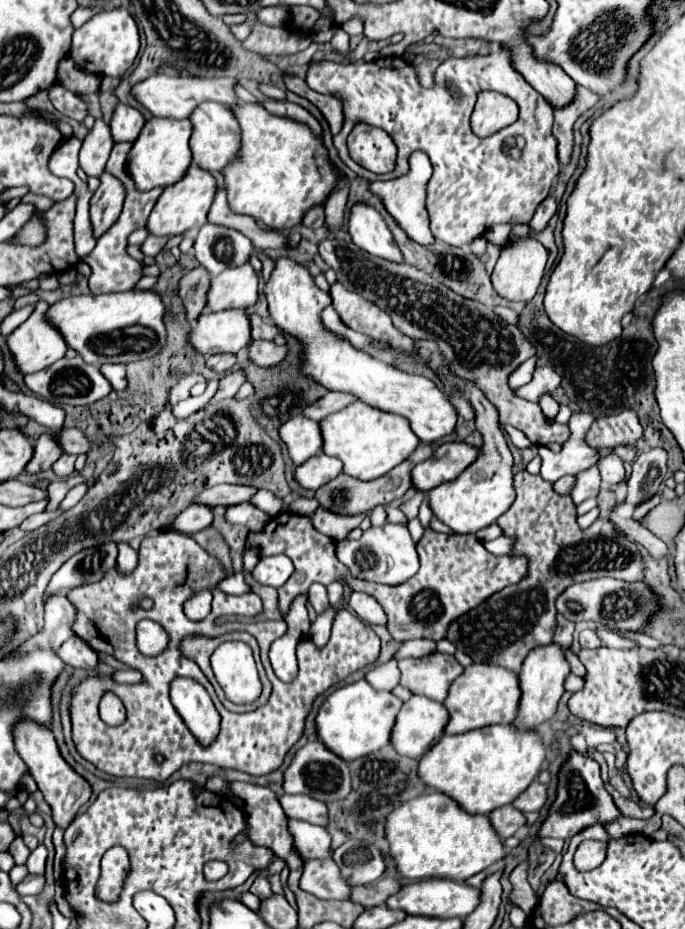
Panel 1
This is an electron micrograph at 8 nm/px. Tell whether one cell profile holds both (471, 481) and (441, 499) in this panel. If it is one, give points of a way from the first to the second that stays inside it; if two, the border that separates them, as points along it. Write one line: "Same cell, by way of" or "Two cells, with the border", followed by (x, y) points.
Same cell, by way of (458, 492), (450, 502)

